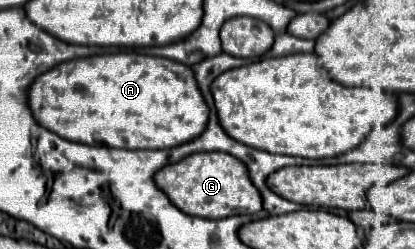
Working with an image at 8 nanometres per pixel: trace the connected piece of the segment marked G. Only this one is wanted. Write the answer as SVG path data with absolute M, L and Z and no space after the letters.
M194 153L184 157L178 163L162 167L156 173L156 185L180 211L196 217L222 219L262 211L262 195L252 185L246 165L240 159L232 159L228 153Z

